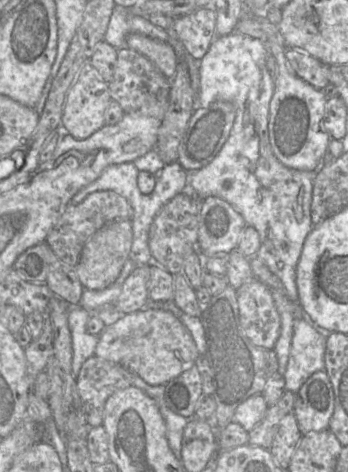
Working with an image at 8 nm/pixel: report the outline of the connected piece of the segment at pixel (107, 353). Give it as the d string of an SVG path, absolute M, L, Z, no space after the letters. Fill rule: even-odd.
M152 308L127 313L105 326L99 334L95 355L121 365L152 386L165 386L199 360L186 327L171 312Z

